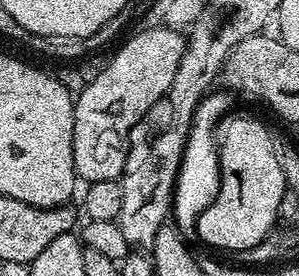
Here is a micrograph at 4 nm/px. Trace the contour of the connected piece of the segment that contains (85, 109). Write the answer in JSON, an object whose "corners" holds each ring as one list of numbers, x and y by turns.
{"corners":[[155,24,151,30,139,29,129,35,126,41,117,47,114,59,83,88,74,98,74,135,72,136,72,156,74,173,83,183,100,180,118,180,126,163,126,152,130,138,130,129,153,108,161,103,172,88,176,70,186,51,186,38,177,29]]}

